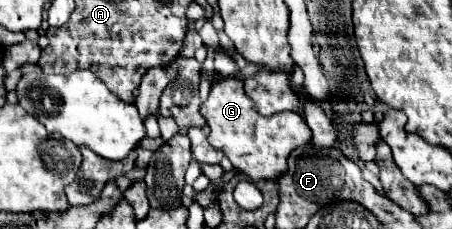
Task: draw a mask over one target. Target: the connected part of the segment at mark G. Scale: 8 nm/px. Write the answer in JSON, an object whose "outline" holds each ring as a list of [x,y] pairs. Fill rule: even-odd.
{"outline":[[[219,77],[213,81],[209,97],[201,105],[201,115],[211,127],[209,143],[221,149],[231,159],[233,167],[253,181],[277,179],[283,175],[287,171],[289,153],[311,139],[311,131],[299,113],[282,111],[273,117],[263,117],[255,111],[253,99],[245,95],[245,83],[237,77]]]}

